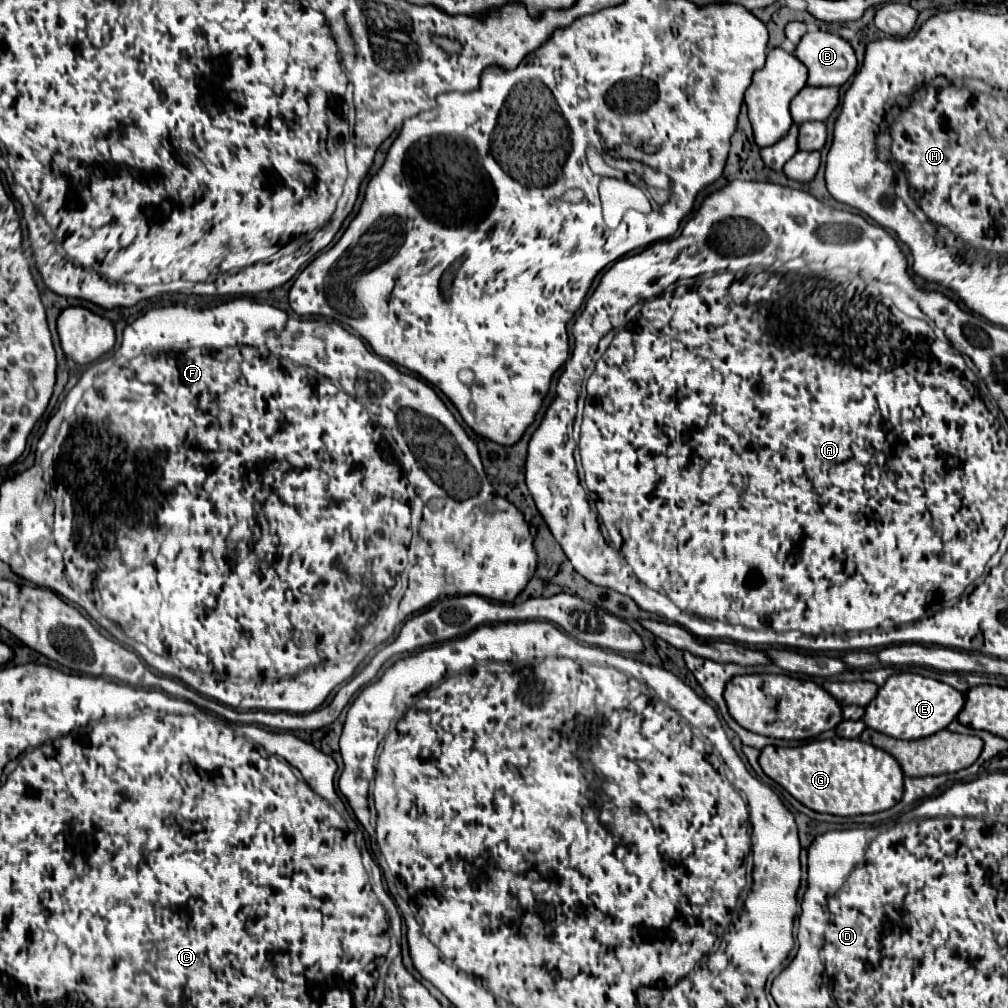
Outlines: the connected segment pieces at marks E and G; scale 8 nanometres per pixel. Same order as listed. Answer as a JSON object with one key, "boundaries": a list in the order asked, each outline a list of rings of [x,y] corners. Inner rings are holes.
{"boundaries":[[[[895,673],[879,689],[877,697],[865,707],[863,721],[867,727],[895,739],[921,739],[947,729],[947,725],[963,709],[963,703],[965,695],[951,685],[915,673]]],[[[825,739],[799,747],[765,747],[759,765],[767,777],[789,791],[799,803],[831,815],[865,815],[891,809],[903,795],[903,771],[883,749],[859,739]]]]}

